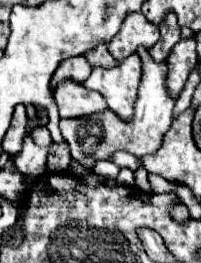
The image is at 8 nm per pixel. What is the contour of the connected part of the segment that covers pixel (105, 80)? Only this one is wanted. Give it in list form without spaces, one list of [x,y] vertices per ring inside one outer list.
[[[133,53],[111,69],[93,67],[91,75],[83,85],[99,91],[105,97],[109,109],[117,113],[121,119],[131,119],[139,79],[141,79],[141,59],[137,53]]]

